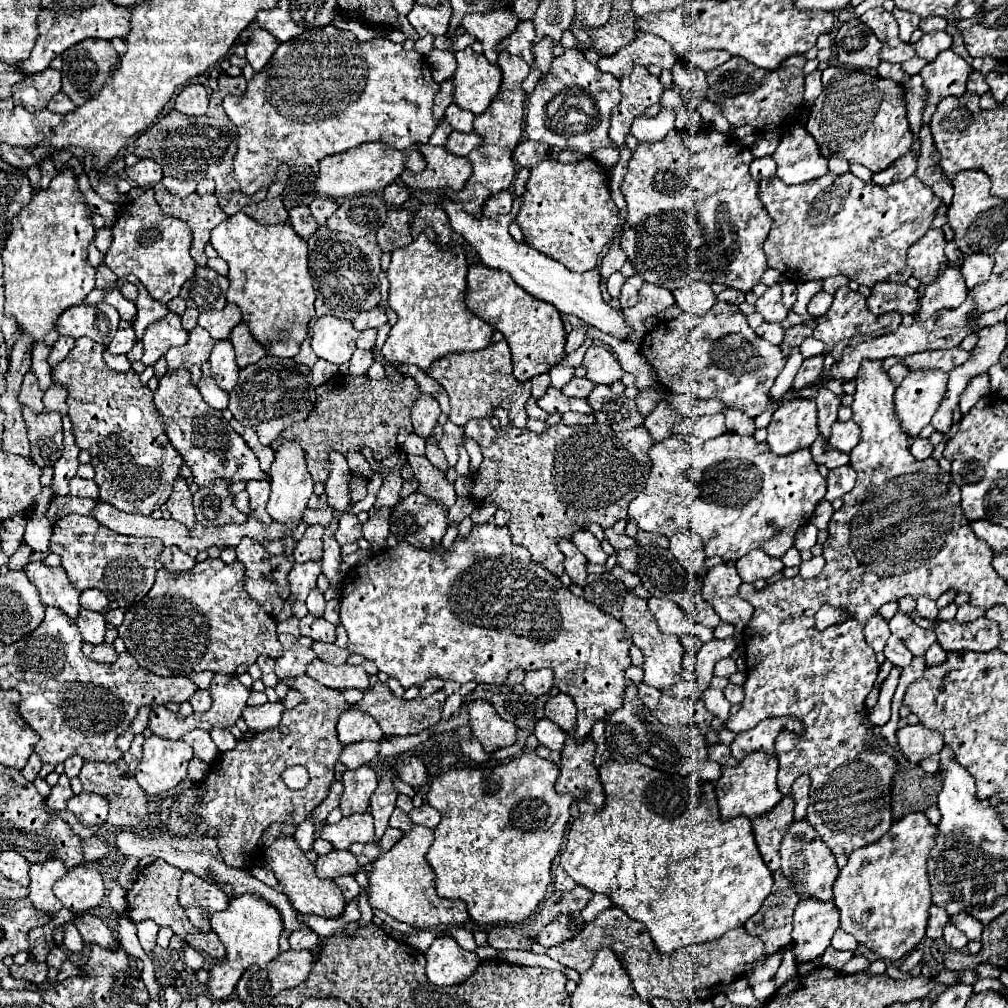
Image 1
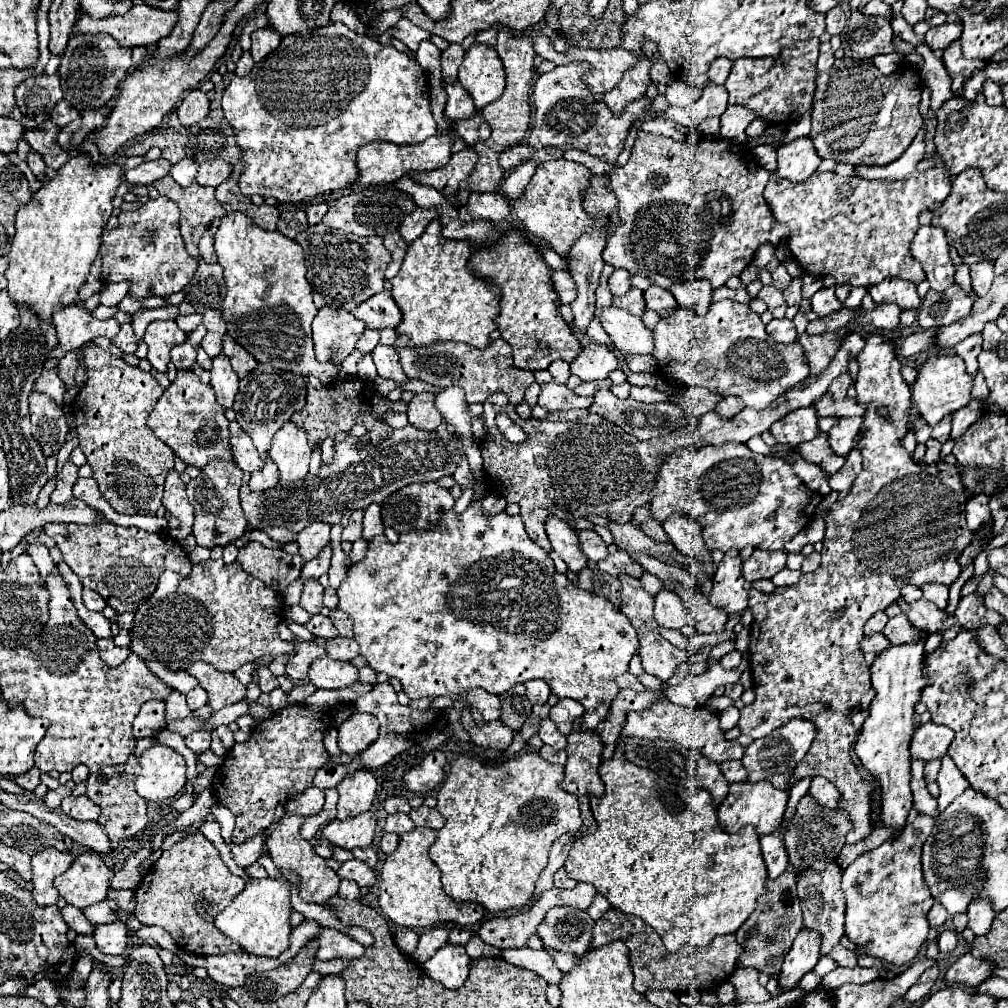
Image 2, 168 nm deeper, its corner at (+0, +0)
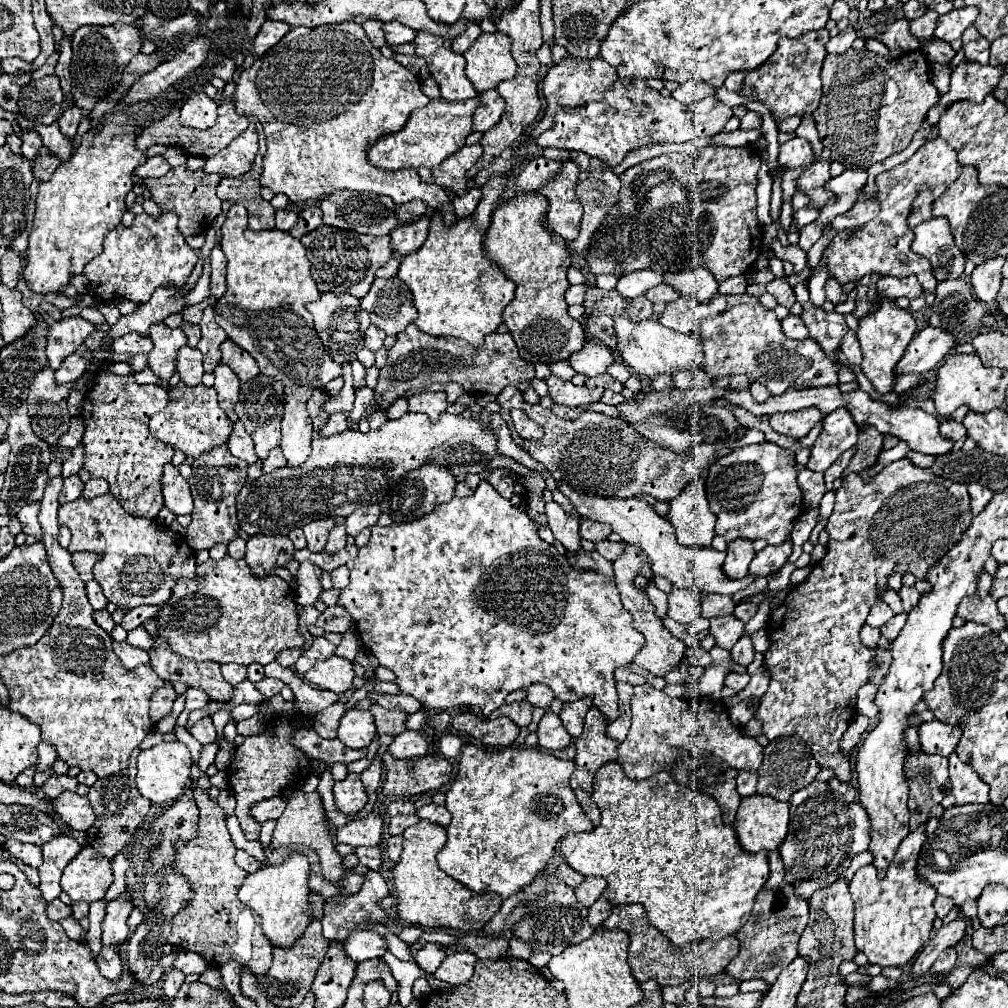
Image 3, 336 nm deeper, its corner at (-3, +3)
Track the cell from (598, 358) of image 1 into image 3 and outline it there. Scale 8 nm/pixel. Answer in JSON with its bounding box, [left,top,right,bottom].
[568,340,614,376]

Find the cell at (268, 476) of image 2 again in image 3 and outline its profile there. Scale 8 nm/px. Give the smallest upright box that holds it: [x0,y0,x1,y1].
[264,446,286,472]

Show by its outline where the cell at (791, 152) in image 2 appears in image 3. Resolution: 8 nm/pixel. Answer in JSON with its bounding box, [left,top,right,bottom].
[778,136,814,168]

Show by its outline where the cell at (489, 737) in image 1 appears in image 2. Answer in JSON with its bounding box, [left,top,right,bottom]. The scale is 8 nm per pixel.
[461,707,515,749]

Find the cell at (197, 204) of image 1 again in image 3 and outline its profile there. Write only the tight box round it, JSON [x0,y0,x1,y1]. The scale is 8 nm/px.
[144,166,222,236]

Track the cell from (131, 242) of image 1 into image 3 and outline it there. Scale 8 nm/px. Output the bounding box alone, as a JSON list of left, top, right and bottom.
[82,212,196,304]

